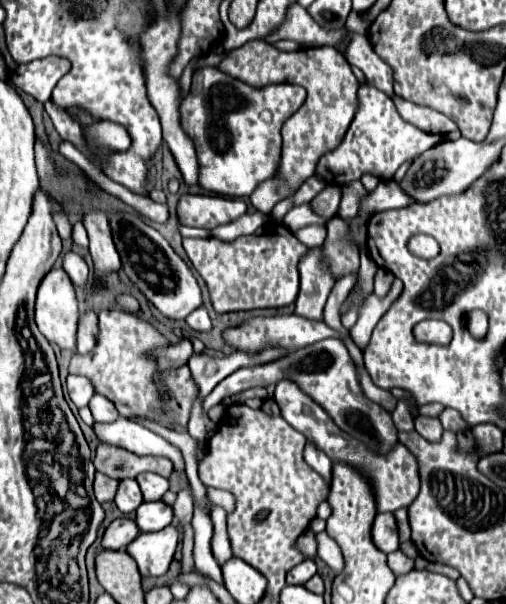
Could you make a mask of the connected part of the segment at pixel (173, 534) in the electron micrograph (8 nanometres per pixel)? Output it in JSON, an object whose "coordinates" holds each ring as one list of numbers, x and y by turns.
{"coordinates":[[168,525,156,533,140,533,136,537,136,543,130,543,126,551,138,563,142,577,150,577,150,575,160,577,168,571,174,559,178,539,180,539,178,527]]}

